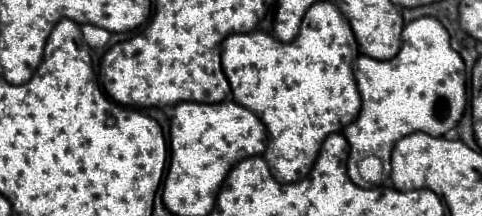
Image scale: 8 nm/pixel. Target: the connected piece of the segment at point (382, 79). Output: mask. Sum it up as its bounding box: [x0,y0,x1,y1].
[342,16,466,188]

